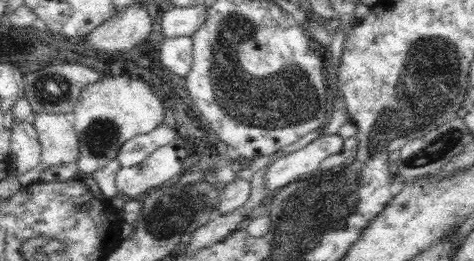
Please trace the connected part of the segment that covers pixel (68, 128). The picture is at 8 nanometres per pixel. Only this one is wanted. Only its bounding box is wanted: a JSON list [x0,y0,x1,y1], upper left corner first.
[18,113,80,186]

